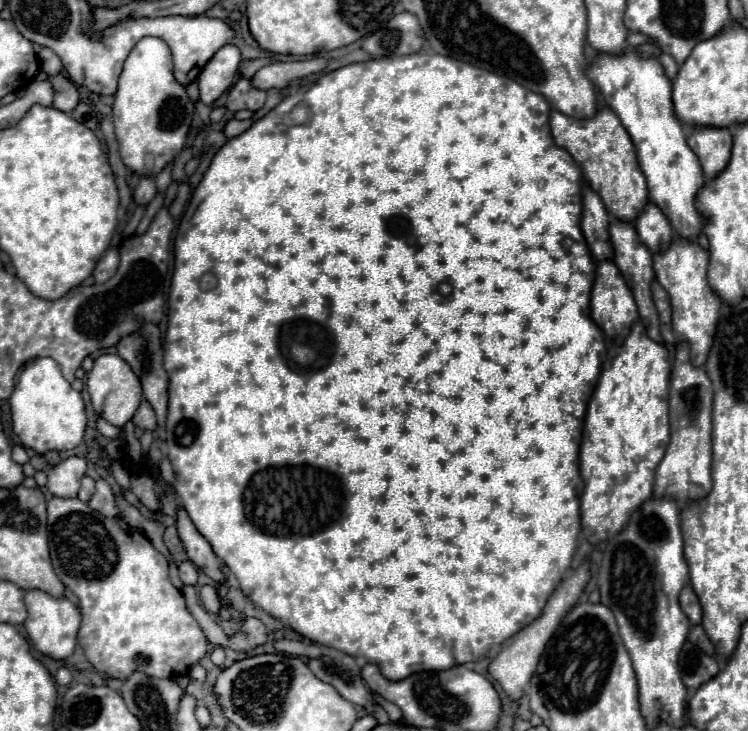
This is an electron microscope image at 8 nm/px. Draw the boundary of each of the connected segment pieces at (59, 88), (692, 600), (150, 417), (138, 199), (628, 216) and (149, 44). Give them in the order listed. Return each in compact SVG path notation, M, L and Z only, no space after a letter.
M38 72L40 80L50 80L54 86L54 108L62 110L62 112L72 112L78 104L78 90L74 86L74 82L70 78L66 78L64 74L58 76L46 76L44 72Z
M684 586L684 590L680 592L680 608L690 618L692 624L700 624L702 610L700 610L700 602L698 602L698 596L694 594L692 586Z
M142 402L140 408L136 410L132 422L140 428L140 430L148 430L148 432L154 432L156 430L156 416L154 416L154 410L148 402Z
M140 178L138 188L134 190L134 202L138 206L148 206L148 202L156 196L156 186L152 178Z
M604 108L598 110L594 118L574 120L558 110L552 110L550 128L556 144L568 150L572 158L580 164L584 180L600 196L608 214L620 222L634 222L648 204L648 190L646 190L646 178L638 168L634 144L626 128L620 124L618 116L612 114L610 108Z
M152 36L142 38L124 62L124 70L120 74L118 92L116 92L114 106L112 106L114 132L120 144L122 162L138 176L158 176L174 160L174 156L180 154L180 150L184 148L186 134L192 122L192 114L194 114L194 104L188 100L186 88L182 88L172 74L172 56L170 56L168 44Z

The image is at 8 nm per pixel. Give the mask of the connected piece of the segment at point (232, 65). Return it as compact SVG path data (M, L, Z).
M226 44L224 48L220 48L198 76L200 102L212 104L216 98L220 98L222 92L234 84L240 62L242 58L236 46Z

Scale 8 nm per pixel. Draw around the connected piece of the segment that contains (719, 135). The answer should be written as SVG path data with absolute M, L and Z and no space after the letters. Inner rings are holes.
M694 128L688 146L696 152L706 176L716 176L724 164L728 164L728 152L732 152L730 128Z

